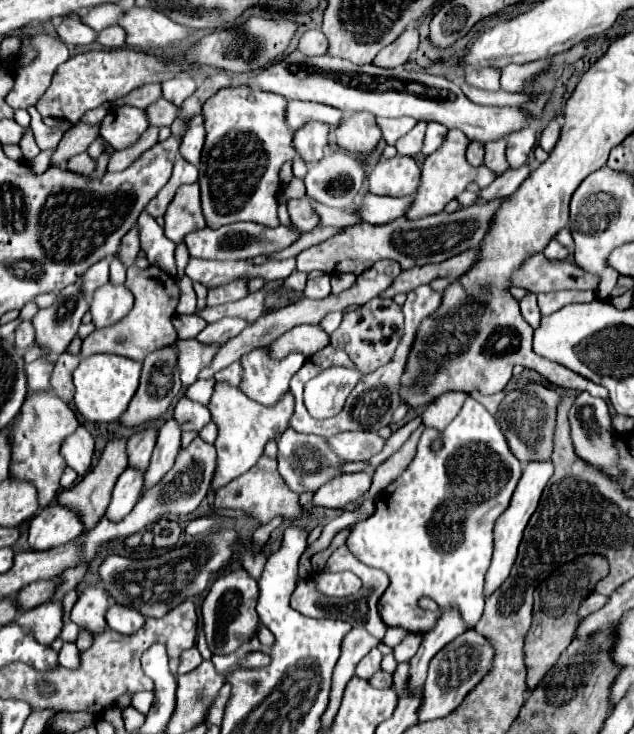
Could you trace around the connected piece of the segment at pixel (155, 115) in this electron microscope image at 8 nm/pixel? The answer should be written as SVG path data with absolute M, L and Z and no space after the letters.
M159 98L157 102L145 108L145 114L149 126L171 126L173 120L177 118L177 108L165 98Z

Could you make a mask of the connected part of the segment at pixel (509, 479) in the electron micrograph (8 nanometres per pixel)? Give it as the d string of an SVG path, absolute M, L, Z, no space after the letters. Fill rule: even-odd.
M471 396L443 432L425 428L409 468L385 488L383 498L377 498L373 516L349 526L349 536L345 540L345 546L357 560L367 566L381 568L391 578L389 588L377 602L377 612L387 626L403 628L411 634L427 634L435 628L439 616L449 608L455 608L461 614L467 630L477 626L485 604L483 582L493 552L493 526L507 510L511 494L521 478L521 470L521 462L511 454L495 418ZM437 438L441 438L441 448L433 450L431 444ZM421 596L433 598L439 604L439 610L421 610L417 606Z

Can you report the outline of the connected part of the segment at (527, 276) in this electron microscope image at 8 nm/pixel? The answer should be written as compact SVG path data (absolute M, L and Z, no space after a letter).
M535 254L513 274L513 284L535 294L555 290L595 290L599 276L581 270L571 260L551 262L543 254Z

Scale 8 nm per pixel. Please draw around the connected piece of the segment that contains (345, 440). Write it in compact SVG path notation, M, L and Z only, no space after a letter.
M343 432L327 440L331 442L335 454L347 462L369 460L385 446L385 440L377 432Z

